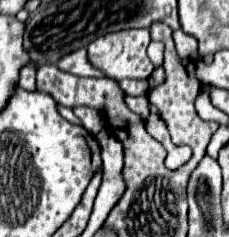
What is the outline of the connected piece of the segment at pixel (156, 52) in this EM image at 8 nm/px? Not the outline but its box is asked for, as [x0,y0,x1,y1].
[147,41,163,67]

